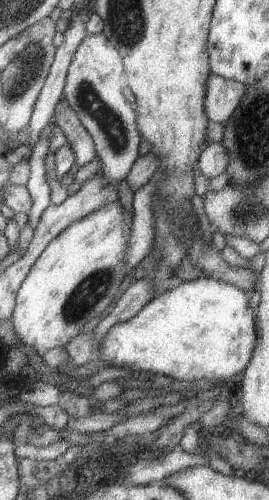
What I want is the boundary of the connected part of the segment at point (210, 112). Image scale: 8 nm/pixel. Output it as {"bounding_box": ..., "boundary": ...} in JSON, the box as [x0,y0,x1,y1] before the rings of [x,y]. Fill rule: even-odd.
{"bounding_box":[203,72,246,124],"boundary":[[[208,72],[203,101],[204,115],[210,121],[223,124],[243,100],[246,88],[243,83]]]}

